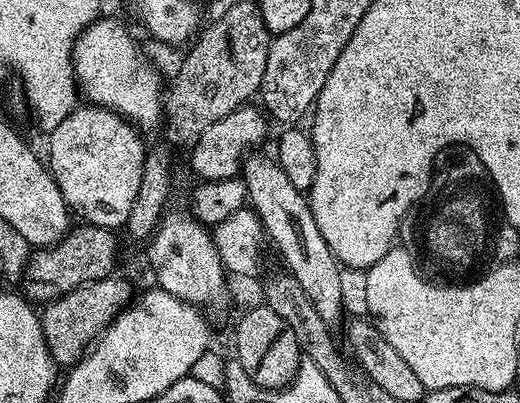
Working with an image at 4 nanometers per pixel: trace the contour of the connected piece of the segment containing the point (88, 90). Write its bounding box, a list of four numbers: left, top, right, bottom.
[73,18,163,133]

